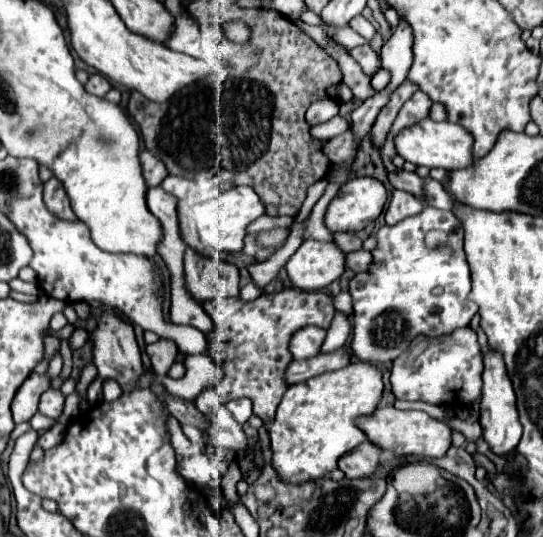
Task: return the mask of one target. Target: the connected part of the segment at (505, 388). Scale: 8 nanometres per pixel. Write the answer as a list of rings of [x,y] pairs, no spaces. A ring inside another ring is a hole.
[[[492,350],[484,358],[484,386],[482,386],[482,402],[480,402],[480,424],[484,430],[484,440],[488,442],[490,450],[496,456],[506,456],[510,454],[520,438],[522,438],[522,424],[518,420],[518,410],[516,410],[516,396],[512,390],[512,382],[506,374],[506,366],[498,354]]]

